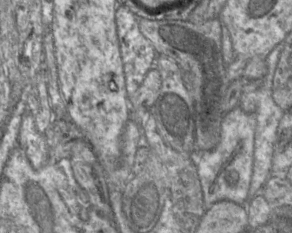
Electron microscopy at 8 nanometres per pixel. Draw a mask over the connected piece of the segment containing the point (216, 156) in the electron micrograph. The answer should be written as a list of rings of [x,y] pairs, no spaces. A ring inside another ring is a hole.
[[[237,106],[224,115],[216,147],[210,151],[191,154],[200,179],[206,211],[222,200],[240,205],[246,203],[253,174],[255,129],[255,114],[246,113]]]

